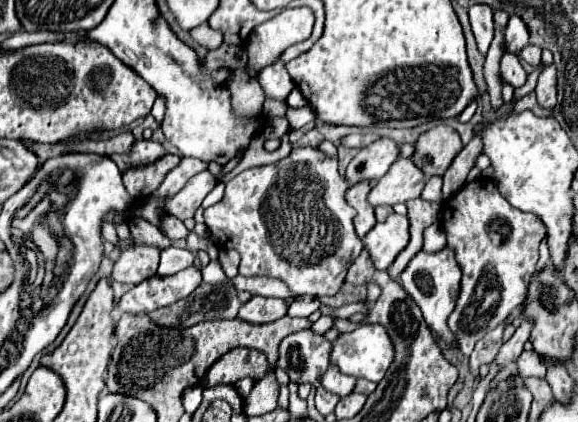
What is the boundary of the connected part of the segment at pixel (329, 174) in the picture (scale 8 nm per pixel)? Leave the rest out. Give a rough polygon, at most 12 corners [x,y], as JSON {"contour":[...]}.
{"contour":[[293,149],[203,211],[239,275],[335,295],[361,253],[337,157]]}

